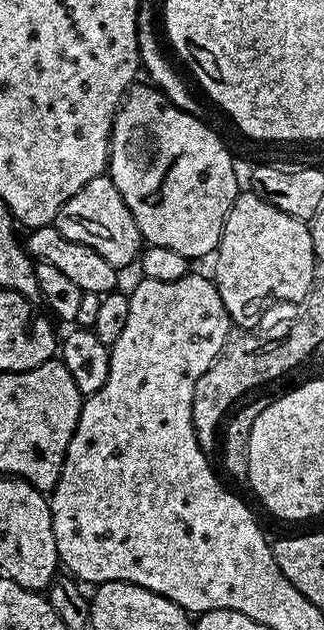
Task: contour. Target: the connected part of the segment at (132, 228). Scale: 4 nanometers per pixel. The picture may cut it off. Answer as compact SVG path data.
M108 176L92 180L80 188L80 192L62 205L52 224L68 240L100 252L100 256L104 256L104 260L108 260L108 264L115 268L130 266L133 262L135 265L144 249L144 239L138 231L136 220Z

